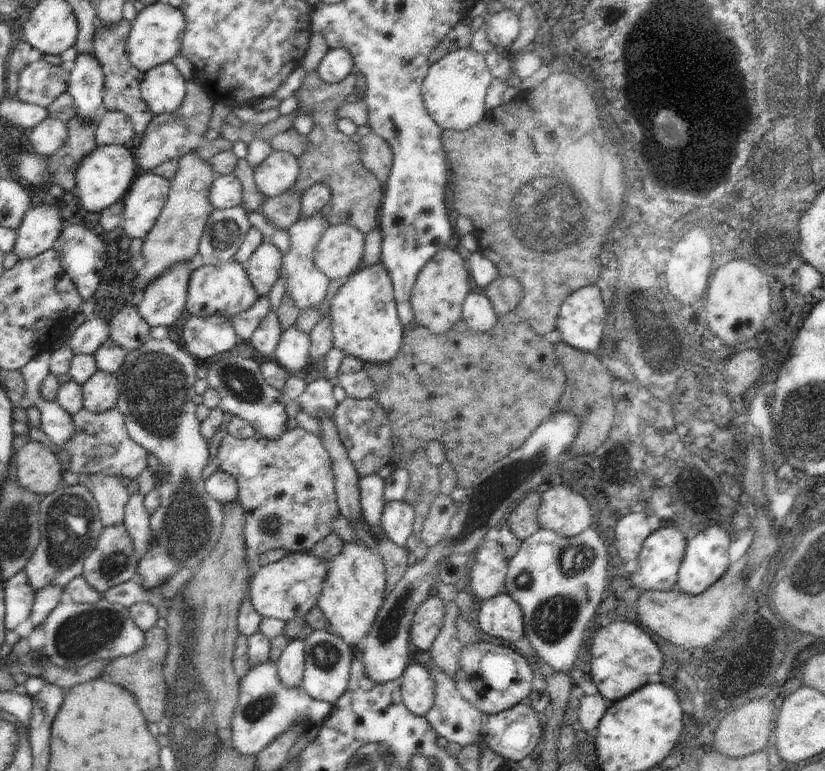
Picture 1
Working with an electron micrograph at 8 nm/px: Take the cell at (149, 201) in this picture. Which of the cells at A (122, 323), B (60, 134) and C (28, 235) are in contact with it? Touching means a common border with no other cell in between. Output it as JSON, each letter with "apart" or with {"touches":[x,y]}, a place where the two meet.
{"A":"apart","B":"apart","C":"apart"}

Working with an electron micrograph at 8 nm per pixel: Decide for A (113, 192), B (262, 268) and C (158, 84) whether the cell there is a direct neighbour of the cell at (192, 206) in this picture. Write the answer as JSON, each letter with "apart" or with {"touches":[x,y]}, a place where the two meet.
{"A":"apart","B":"apart","C":"apart"}

